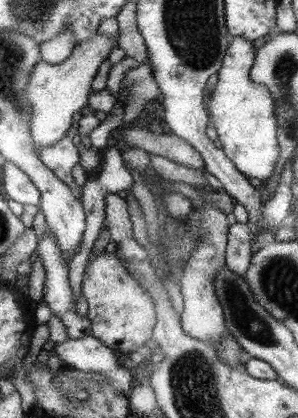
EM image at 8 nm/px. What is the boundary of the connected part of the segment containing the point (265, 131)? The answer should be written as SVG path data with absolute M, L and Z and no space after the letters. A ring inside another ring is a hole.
M229 37L228 47L217 72L217 81L210 90L208 100L208 121L215 127L217 139L223 154L234 164L244 177L254 177L266 181L277 167L279 145L276 139L276 118L274 100L270 92L250 80L256 48L252 41L242 37Z

